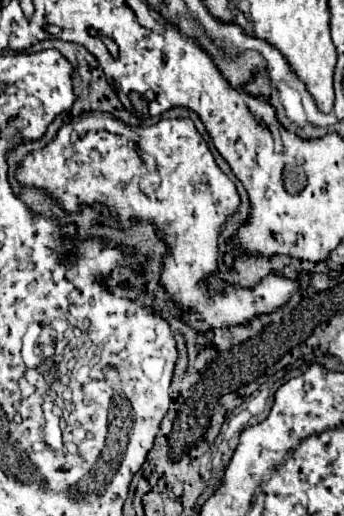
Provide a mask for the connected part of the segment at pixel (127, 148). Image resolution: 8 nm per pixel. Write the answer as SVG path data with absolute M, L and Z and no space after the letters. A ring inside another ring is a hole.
M164 118L154 126L140 126L136 128L136 134L140 136L136 144L126 136L112 134L108 130L88 132L70 144L70 134L74 132L72 124L74 120L66 122L56 132L52 142L24 156L16 168L16 180L20 186L46 190L66 214L78 214L84 206L94 202L114 208L116 218L108 218L104 226L128 228L134 218L138 222L152 220L156 236L170 250L162 264L160 286L180 308L178 318L182 322L190 324L196 332L250 324L254 316L270 314L286 306L290 296L298 292L298 278L286 278L276 272L262 278L256 288L226 286L224 292L208 290L208 276L218 272L218 236L228 216L238 210L240 196L234 182L218 168L208 144L190 118ZM140 152L156 158L158 172L148 172ZM198 176L208 182L206 190L190 184ZM200 210L202 222L196 224L194 218L200 216Z

